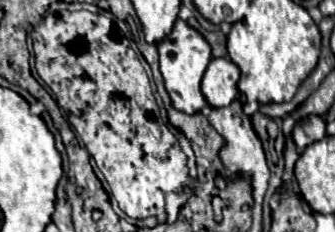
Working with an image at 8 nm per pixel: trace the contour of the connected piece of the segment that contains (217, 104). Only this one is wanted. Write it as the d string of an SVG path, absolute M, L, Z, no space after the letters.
M211 58L203 80L201 80L201 92L211 108L223 108L231 104L239 90L239 68L229 58Z

